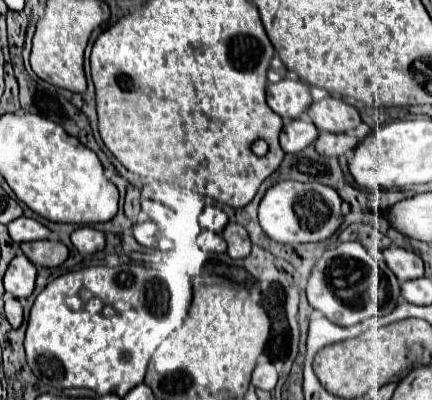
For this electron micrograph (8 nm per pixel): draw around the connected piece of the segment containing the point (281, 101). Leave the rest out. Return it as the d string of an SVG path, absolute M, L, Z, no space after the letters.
M290 78L270 84L266 90L266 100L276 114L292 120L298 118L302 112L306 112L308 106L312 104L310 86L304 84L302 80L290 80Z

